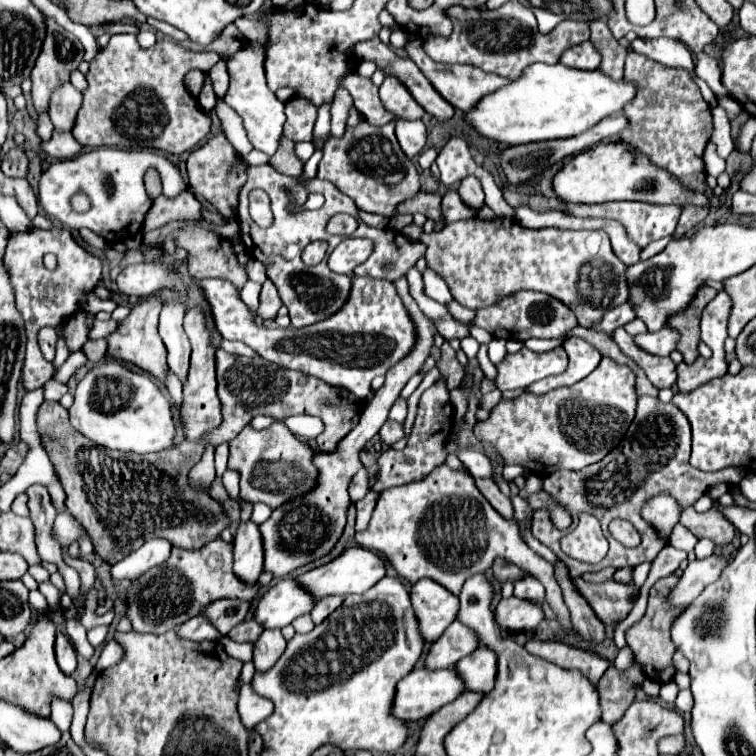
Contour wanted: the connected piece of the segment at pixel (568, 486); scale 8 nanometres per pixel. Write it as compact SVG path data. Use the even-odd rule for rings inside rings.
M641 396L637 404L637 416L631 422L623 442L611 454L607 454L603 462L587 466L579 472L557 470L543 480L543 490L551 492L551 496L559 504L569 506L567 498L575 498L575 508L587 508L587 512L595 514L601 520L611 544L607 558L599 566L587 566L581 562L569 564L569 572L573 578L583 576L585 572L603 570L607 566L633 568L641 562L651 562L661 552L661 548L667 542L649 522L641 518L641 508L649 498L665 492L671 494L681 504L681 510L685 510L693 506L713 484L725 482L735 486L745 476L745 470L737 468L723 468L719 472L701 472L689 464L689 454L691 454L691 426L687 422L687 416L673 402L663 404L659 398ZM615 518L629 520L637 528L637 532L641 534L641 544L637 548L625 548L609 534L607 526Z

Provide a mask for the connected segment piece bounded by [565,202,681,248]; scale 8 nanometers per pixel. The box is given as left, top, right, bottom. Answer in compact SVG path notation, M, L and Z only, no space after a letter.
M565 202L567 210L575 216L599 216L599 218L615 218L627 230L627 235L642 248L649 242L661 238L669 238L675 232L675 226L681 216L679 206L659 206L659 204L645 204L645 202L605 202L605 204L573 204Z

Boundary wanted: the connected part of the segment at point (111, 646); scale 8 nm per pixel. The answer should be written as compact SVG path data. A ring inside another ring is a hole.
M107 642L95 668L97 668L97 670L103 670L103 668L107 668L111 662L117 662L117 660L121 658L121 652L123 652L123 650L117 648L117 642Z

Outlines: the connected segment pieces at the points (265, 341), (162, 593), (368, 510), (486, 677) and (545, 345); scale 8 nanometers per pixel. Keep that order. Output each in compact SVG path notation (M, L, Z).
M353 276L351 296L347 306L327 318L327 322L317 322L307 328L285 328L269 330L255 324L255 314L239 298L239 290L229 280L201 280L201 288L213 308L213 318L217 330L225 340L245 342L249 348L259 352L265 360L285 366L289 370L299 370L303 374L317 376L331 386L341 386L353 392L359 400L371 402L373 390L371 380L375 376L385 376L391 366L401 362L417 342L417 328L411 320L401 296L393 282L359 278Z
M221 538L205 544L201 550L173 548L171 558L159 566L159 570L149 570L139 582L133 582L127 592L127 616L131 618L135 632L163 634L187 622L203 610L215 598L247 598L253 600L261 590L261 584L245 584L233 574L233 546Z
M372 490L372 493L367 493L365 498L357 500L357 530L365 530L367 522L373 514L375 504L379 498L379 493Z
M479 646L473 654L457 662L457 670L463 674L467 690L489 692L493 690L497 678L497 654L487 646Z
M561 336L557 340L537 340L537 338L531 338L531 340L525 342L525 346L529 350L535 350L535 352L549 352L553 348L561 348L565 340L567 340L567 336Z

